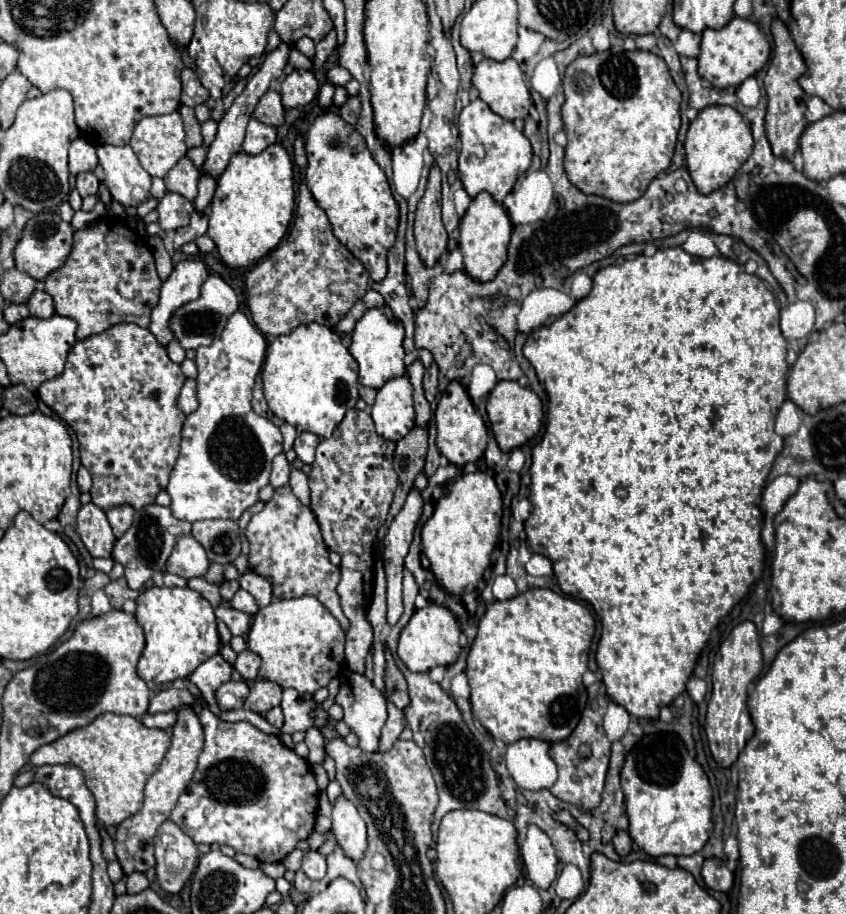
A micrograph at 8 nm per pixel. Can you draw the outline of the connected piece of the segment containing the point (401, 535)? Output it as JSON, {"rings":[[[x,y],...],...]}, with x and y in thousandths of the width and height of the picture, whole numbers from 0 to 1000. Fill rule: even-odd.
{"rings":[[[492,534],[485,536],[475,558],[463,569],[454,586],[454,621],[459,637],[459,683],[466,685],[478,670],[475,663],[475,624],[489,578],[499,562],[499,543]]]}

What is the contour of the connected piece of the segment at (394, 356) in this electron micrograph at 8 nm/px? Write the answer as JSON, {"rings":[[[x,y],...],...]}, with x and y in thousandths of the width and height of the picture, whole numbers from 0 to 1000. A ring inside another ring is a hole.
{"rings":[[[459,335],[452,337],[440,337],[435,339],[423,352],[416,363],[416,376],[414,376],[414,387],[426,400],[426,420],[437,422],[437,425],[449,425],[454,422],[461,414],[478,411],[480,409],[480,398],[478,398],[478,357],[475,352],[463,344]]]}

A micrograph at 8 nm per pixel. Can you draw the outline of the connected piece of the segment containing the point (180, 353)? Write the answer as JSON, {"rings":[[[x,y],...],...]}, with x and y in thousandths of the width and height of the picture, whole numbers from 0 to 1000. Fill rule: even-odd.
{"rings":[[[203,372],[203,374],[196,379],[196,383],[199,383],[201,394],[203,394],[203,396],[208,396],[208,398],[213,398],[213,396],[220,392],[217,381],[215,381],[215,379],[213,379],[213,374],[208,374],[208,372]]]}

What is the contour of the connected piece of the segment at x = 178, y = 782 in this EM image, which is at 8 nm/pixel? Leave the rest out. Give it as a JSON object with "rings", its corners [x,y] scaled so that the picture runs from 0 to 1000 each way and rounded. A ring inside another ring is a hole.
{"rings":[[[215,772],[210,775],[210,790],[203,796],[203,814],[201,821],[196,823],[189,840],[180,847],[180,851],[173,856],[170,862],[170,882],[163,891],[149,895],[137,910],[135,917],[135,926],[137,926],[137,939],[147,952],[149,958],[154,958],[156,954],[173,954],[177,950],[184,947],[184,939],[182,939],[182,917],[187,910],[187,904],[201,895],[203,884],[210,877],[210,871],[220,864],[222,856],[227,853],[227,847],[232,842],[232,829],[239,823],[241,816],[241,803],[239,803],[239,794],[229,781],[229,777],[225,772]]]}

